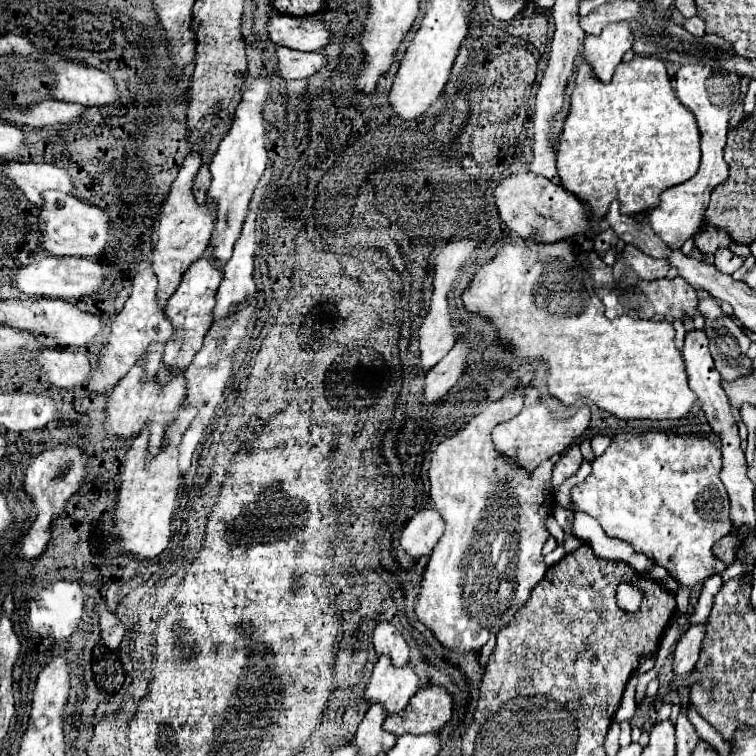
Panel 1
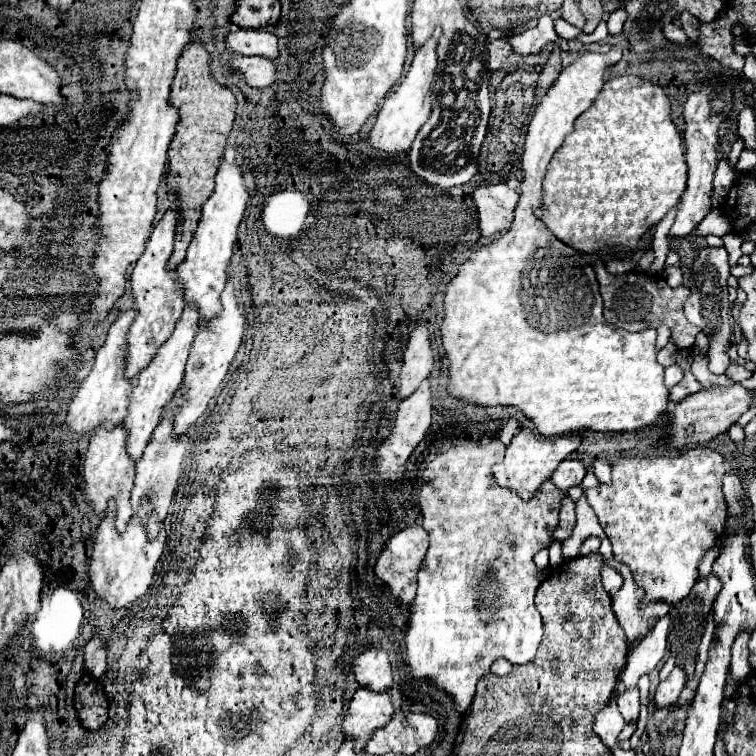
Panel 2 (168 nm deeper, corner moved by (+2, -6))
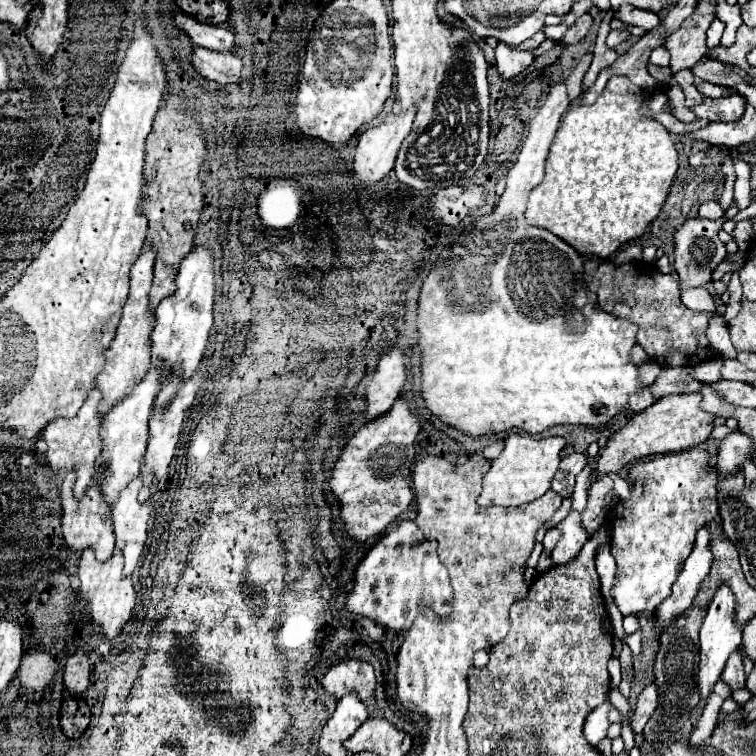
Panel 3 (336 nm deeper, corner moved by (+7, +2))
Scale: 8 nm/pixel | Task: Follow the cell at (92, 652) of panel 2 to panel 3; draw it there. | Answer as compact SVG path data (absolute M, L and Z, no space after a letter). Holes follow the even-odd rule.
M78 650L76 654L72 654L66 662L66 670L64 670L64 688L70 694L84 694L88 684L90 684L90 664L88 664L88 652Z

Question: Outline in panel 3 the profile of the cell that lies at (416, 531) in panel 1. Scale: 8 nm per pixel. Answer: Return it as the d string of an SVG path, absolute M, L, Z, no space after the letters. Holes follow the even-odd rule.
M404 520L396 530L384 534L368 550L356 570L354 582L354 590L346 602L348 610L368 616L384 628L392 628L394 632L410 628L420 602L430 602L442 616L450 612L452 588L448 572L438 560L436 544L426 540L422 530L412 520Z

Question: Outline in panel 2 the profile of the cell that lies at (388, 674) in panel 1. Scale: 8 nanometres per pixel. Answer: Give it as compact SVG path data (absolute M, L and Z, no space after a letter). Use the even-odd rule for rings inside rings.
M359 688L349 702L347 714L341 724L345 738L355 742L355 752L363 750L375 728L385 726L393 716L393 704L387 694L377 694L367 688Z

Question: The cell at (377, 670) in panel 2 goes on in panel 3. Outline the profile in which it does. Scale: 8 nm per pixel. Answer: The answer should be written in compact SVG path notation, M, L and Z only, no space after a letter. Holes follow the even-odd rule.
M364 660L340 662L328 670L328 674L322 678L322 686L336 698L342 698L350 690L356 690L362 700L368 700L376 688L374 666Z

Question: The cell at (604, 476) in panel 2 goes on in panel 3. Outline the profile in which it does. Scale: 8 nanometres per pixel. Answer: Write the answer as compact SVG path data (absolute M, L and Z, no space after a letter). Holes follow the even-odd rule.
M608 473L608 475L614 481L616 496L621 500L629 500L631 494L630 485L619 474Z

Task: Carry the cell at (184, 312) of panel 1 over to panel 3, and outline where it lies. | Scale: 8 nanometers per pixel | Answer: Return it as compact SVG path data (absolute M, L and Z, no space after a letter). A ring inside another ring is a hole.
M152 366L146 376L134 386L134 390L122 398L120 402L114 404L114 408L110 412L104 414L102 420L102 460L106 462L106 478L102 484L104 496L108 504L114 504L114 500L118 498L118 492L140 472L140 460L146 452L148 446L148 438L150 438L150 430L148 430L148 418L150 418L150 410L152 404L160 392L160 382L162 378L162 368Z

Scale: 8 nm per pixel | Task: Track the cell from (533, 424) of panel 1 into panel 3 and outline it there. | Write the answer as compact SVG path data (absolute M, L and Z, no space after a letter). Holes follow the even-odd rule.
M510 434L506 438L502 454L492 460L490 472L486 472L482 482L482 494L478 502L482 506L520 506L530 500L540 498L550 490L550 480L560 464L560 450L566 440L562 436L552 436L544 440L536 440L532 436Z

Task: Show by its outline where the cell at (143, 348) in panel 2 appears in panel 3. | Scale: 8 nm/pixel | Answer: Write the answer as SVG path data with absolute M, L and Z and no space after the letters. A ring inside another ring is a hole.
M148 244L142 248L142 254L138 256L138 260L134 262L134 266L130 270L130 294L122 308L116 336L114 336L110 348L106 350L104 372L100 372L96 378L96 388L102 388L102 396L104 396L102 414L106 414L122 396L126 396L126 392L130 392L130 388L134 388L134 384L138 384L138 380L142 380L142 374L146 374L146 368L150 368L150 358L152 358L150 332L154 330L156 316L150 314L148 294L150 294L150 286L152 286L154 258L156 258L156 248L154 246L150 248L150 244Z

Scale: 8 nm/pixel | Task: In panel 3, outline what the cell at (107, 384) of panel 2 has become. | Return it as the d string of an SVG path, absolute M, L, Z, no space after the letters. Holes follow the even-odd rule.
M92 388L88 392L88 396L86 396L86 400L84 400L84 404L82 404L82 408L78 410L76 416L52 420L44 428L44 434L42 434L42 438L48 444L46 458L48 458L50 466L54 470L60 470L60 468L76 470L76 474L78 474L78 480L74 484L76 498L82 498L84 490L90 486L92 474L94 474L94 466L96 466L96 462L98 462L98 458L102 454L102 436L100 436L100 430L102 430L102 414L98 412L100 402L102 402L102 392L98 388Z

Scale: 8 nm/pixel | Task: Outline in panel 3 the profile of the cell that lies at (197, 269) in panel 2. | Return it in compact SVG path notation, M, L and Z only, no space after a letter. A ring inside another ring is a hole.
M194 246L192 252L180 262L176 274L176 292L164 298L156 306L156 326L152 332L152 364L158 360L166 368L182 368L186 376L192 376L200 364L204 348L208 344L208 332L214 324L212 308L216 296L214 280L214 252L210 246Z

